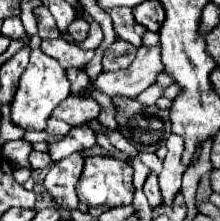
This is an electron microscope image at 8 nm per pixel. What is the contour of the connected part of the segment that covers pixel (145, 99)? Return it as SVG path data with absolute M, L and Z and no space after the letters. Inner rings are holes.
M151 85L151 87L147 87L147 89L137 97L137 101L141 101L141 105L145 105L145 107L151 107L161 95L163 95L163 87Z

